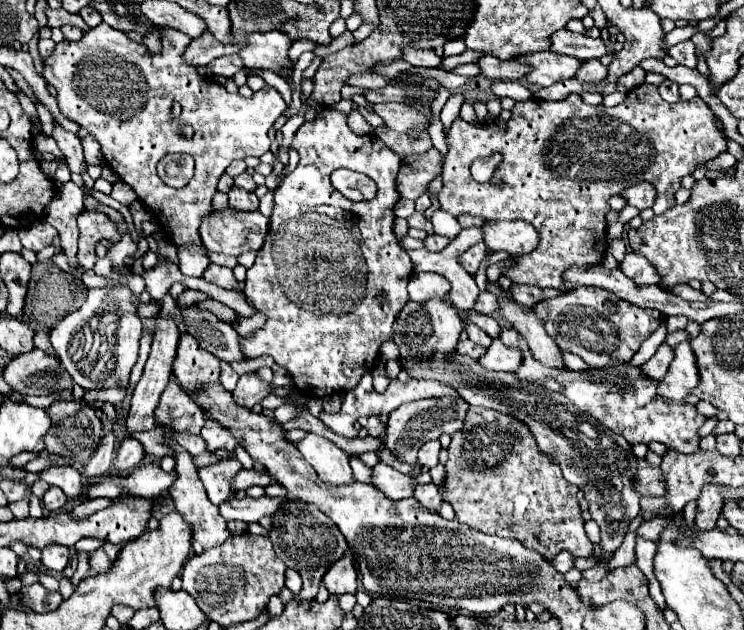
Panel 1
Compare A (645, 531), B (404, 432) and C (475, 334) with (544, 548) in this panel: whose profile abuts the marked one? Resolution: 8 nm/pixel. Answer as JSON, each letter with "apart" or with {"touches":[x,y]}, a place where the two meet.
{"A":"apart","B":{"touches":[464,422]},"C":"apart"}

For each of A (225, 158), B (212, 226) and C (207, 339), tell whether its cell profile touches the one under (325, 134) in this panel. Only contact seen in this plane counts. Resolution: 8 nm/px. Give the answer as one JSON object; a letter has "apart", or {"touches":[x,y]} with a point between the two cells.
{"A":"apart","B":{"touches":[265,236]},"C":{"touches":[240,347]}}

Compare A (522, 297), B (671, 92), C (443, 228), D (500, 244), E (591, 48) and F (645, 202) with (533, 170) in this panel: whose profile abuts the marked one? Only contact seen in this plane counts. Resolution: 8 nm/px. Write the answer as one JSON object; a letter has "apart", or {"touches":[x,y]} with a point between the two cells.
{"A":{"touches":[528,284]},"B":{"touches":[664,99]},"C":{"touches":[448,212]},"D":{"touches":[526,222]},"E":"apart","F":{"touches":[649,185]}}

